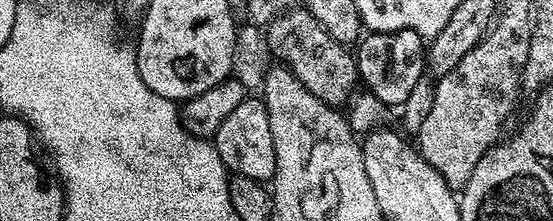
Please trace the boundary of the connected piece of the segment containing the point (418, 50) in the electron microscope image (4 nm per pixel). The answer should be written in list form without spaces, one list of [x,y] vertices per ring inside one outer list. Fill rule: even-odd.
[[[415,29],[371,31],[356,44],[357,79],[365,82],[364,90],[392,109],[400,108],[411,97],[411,89],[419,85],[426,72],[427,43]]]

